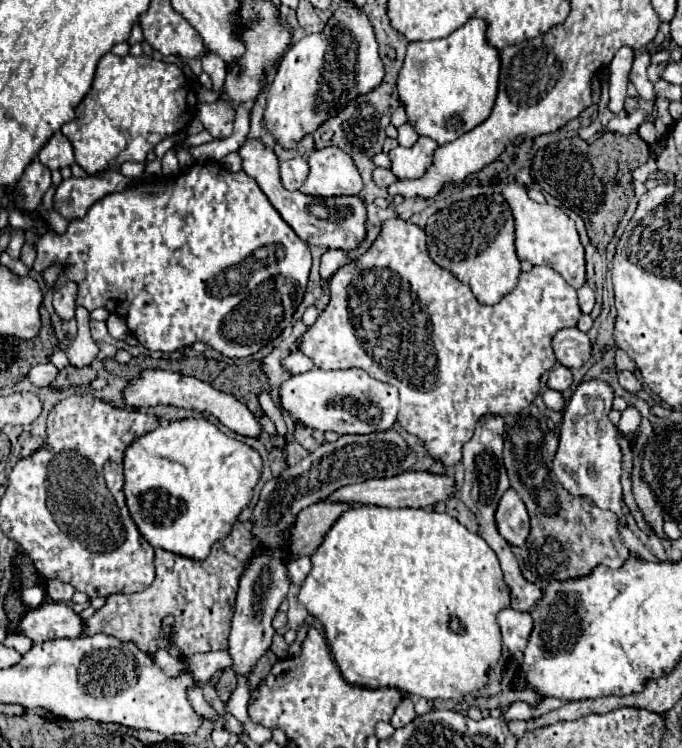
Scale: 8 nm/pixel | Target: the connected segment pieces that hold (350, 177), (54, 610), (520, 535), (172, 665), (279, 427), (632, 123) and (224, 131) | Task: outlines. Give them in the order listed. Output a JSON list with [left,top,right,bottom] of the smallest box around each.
[[301,148,363,196],[17,604,83,644],[495,488,529,546],[153,648,185,678],[259,392,287,437],[605,110,645,134],[197,100,235,138]]

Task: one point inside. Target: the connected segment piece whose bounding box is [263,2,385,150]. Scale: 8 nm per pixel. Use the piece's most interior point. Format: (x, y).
(320, 74)

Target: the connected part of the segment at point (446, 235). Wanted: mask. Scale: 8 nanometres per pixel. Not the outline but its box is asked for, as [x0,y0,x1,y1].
[425,194,521,304]

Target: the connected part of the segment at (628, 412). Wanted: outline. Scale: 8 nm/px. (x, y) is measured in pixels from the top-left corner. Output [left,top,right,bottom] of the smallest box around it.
[617,406,641,440]

